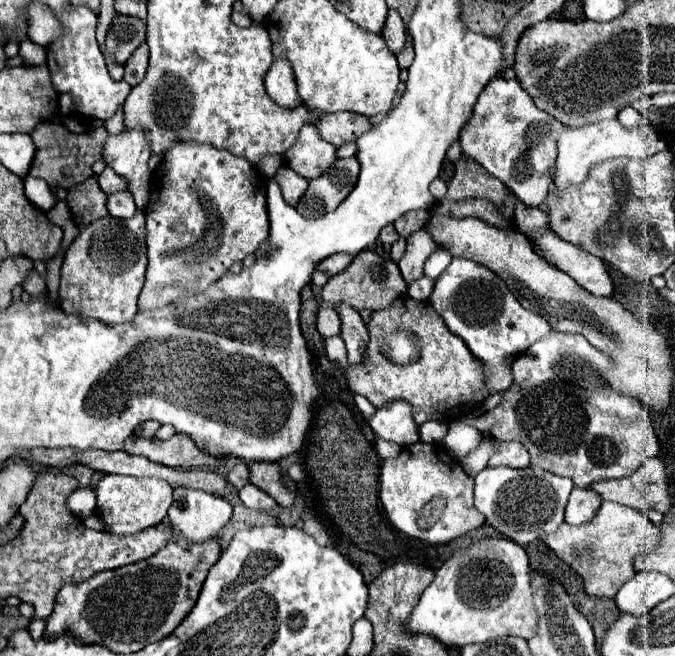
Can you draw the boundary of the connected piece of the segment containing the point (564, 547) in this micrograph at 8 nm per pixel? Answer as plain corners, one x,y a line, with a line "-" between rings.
603,502
593,520
581,526
563,522
557,532
547,534
545,544
583,576
587,594
613,598
619,586
635,574
633,556
639,552
653,552
659,544
659,536
659,526
651,524
643,512
615,502

